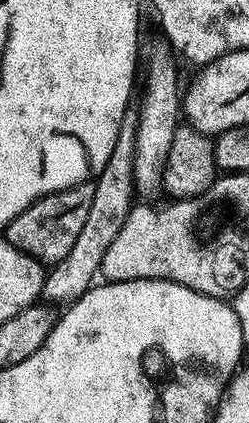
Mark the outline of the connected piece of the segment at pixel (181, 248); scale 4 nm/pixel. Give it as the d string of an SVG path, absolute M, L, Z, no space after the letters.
M200 196L195 199L175 199L167 202L167 207L149 207L149 202L142 201L135 205L128 213L128 221L124 221L120 233L108 245L108 253L104 253L102 270L100 272L103 280L111 283L123 283L124 281L136 281L137 279L167 279L169 283L179 283L196 293L210 295L214 299L222 299L222 291L216 285L214 279L214 263L210 263L210 257L206 253L194 251L194 245L188 235L188 227L196 211L204 209L200 205Z

